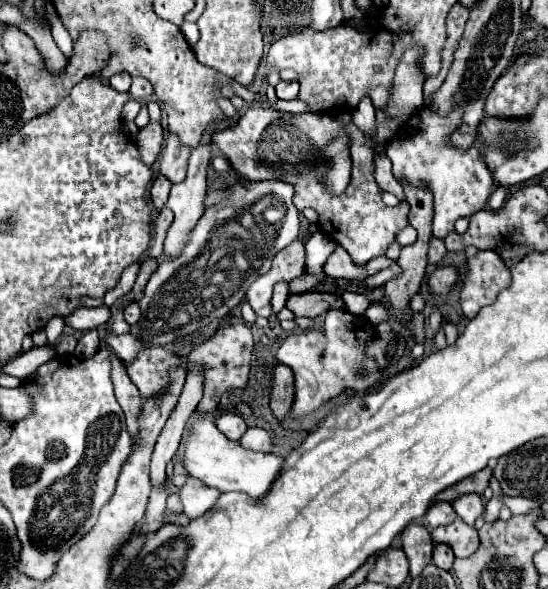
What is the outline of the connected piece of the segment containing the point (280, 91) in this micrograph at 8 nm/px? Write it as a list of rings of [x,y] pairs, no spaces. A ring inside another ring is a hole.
[[[279,81],[279,85],[275,87],[275,91],[277,91],[277,97],[279,99],[285,99],[285,101],[289,101],[289,99],[297,99],[297,93],[299,93],[299,83],[297,81]]]

